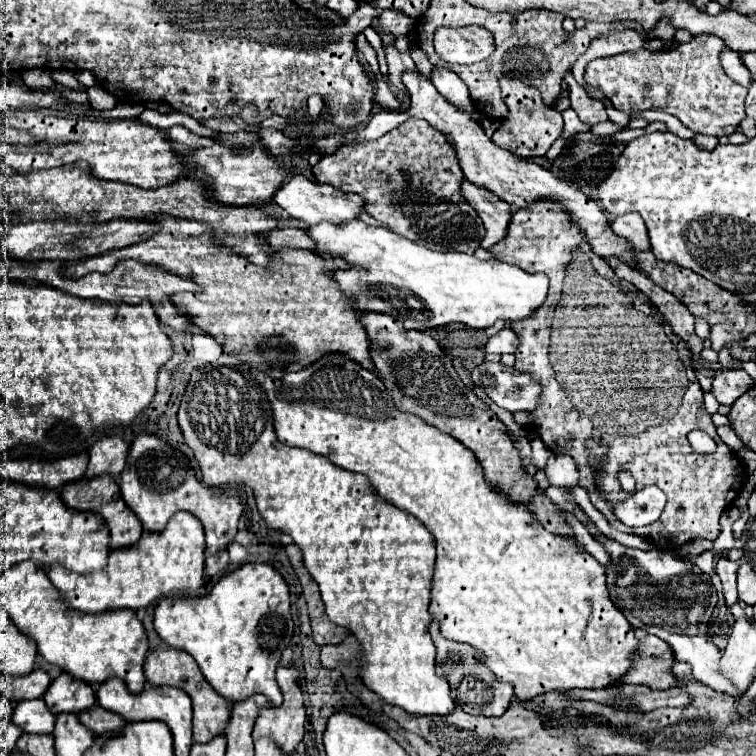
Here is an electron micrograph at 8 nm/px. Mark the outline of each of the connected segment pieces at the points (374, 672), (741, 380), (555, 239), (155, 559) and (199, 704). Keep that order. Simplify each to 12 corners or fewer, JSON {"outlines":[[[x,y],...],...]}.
{"outlines":[[[229,354],[177,420],[209,486],[289,534],[369,690],[453,712],[435,538],[365,476],[281,444]],[[719,370],[713,394],[731,406],[755,382],[745,370]],[[557,204],[513,214],[493,258],[549,276],[557,306],[569,260],[591,252]],[[201,522],[113,550],[101,572],[49,568],[83,614],[139,610],[203,586]],[[167,644],[145,660],[151,686],[173,686],[193,700],[193,738],[223,734],[229,702],[197,662]]]}

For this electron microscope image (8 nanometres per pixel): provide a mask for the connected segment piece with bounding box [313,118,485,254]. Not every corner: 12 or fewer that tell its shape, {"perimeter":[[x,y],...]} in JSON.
{"perimeter":[[425,120],[313,166],[365,212],[429,250],[485,234],[449,190],[461,168]]}

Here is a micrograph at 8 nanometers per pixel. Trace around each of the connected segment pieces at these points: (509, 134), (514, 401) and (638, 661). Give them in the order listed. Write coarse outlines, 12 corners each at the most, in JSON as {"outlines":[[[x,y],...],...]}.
{"outlines":[[[501,78],[509,116],[493,142],[521,158],[543,156],[563,132],[538,90]],[[505,364],[471,370],[501,408],[529,412],[541,386]],[[637,628],[633,668],[621,684],[667,690],[673,652],[653,634]]]}

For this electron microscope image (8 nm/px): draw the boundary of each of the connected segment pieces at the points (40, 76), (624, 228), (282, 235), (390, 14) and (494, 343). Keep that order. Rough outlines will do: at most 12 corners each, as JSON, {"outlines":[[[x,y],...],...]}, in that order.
{"outlines":[[[28,68],[24,83],[32,89],[50,89],[55,84],[49,70]],[[635,212],[617,216],[611,230],[635,250],[649,250],[645,224]],[[275,228],[265,234],[273,248],[307,248],[315,242],[301,228]],[[385,10],[381,30],[395,38],[407,36],[413,20],[401,12]],[[507,326],[491,336],[487,352],[513,354],[517,336]]]}

